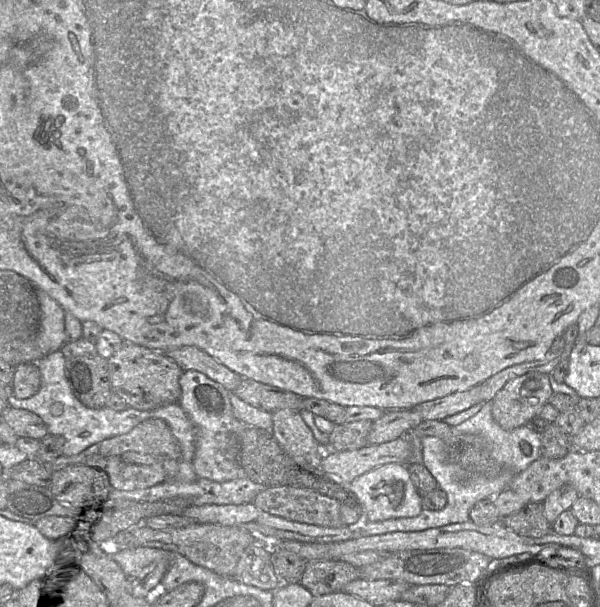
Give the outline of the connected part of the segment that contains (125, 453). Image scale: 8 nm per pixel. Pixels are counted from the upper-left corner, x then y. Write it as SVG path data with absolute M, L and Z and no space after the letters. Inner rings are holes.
M148 419L129 433L98 442L75 456L60 456L47 466L51 471L84 465L104 471L115 491L145 490L173 480L180 469L181 451L170 428L161 419Z

